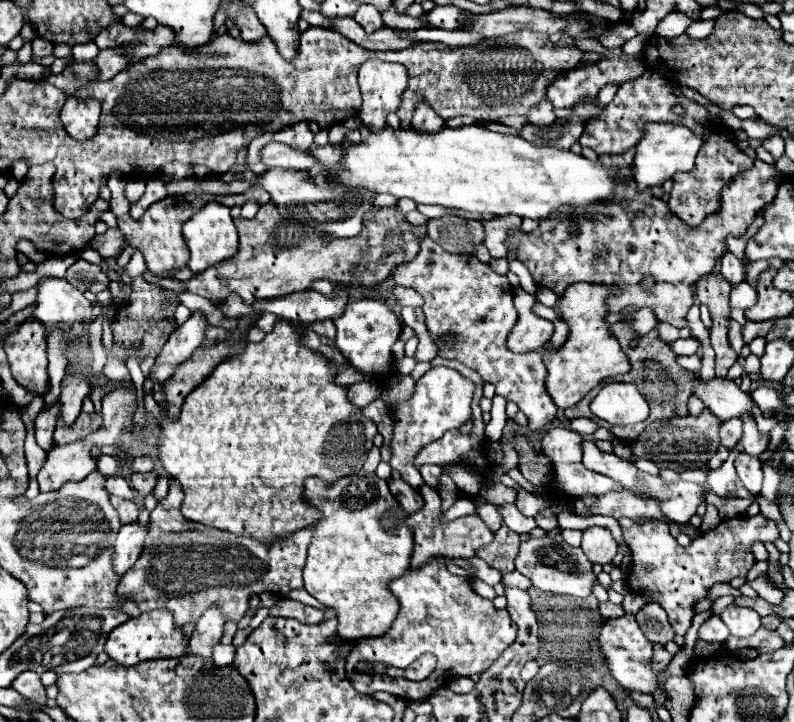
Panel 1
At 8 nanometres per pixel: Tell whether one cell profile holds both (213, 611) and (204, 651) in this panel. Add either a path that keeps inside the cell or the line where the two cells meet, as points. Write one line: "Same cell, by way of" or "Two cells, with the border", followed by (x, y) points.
Same cell, by way of (205, 637)

